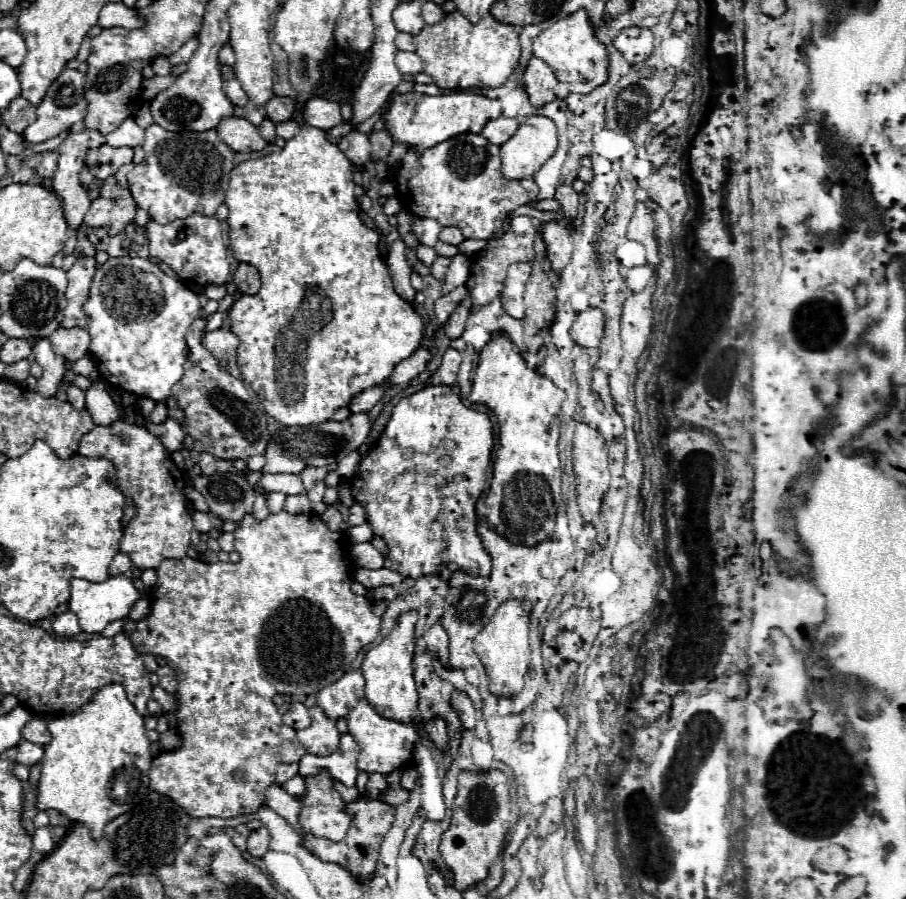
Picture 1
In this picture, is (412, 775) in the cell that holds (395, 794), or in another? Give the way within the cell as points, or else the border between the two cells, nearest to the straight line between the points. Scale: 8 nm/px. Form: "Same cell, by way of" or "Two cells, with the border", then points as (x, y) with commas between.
Two cells, with the border (402, 771), (401, 786), (410, 791)

